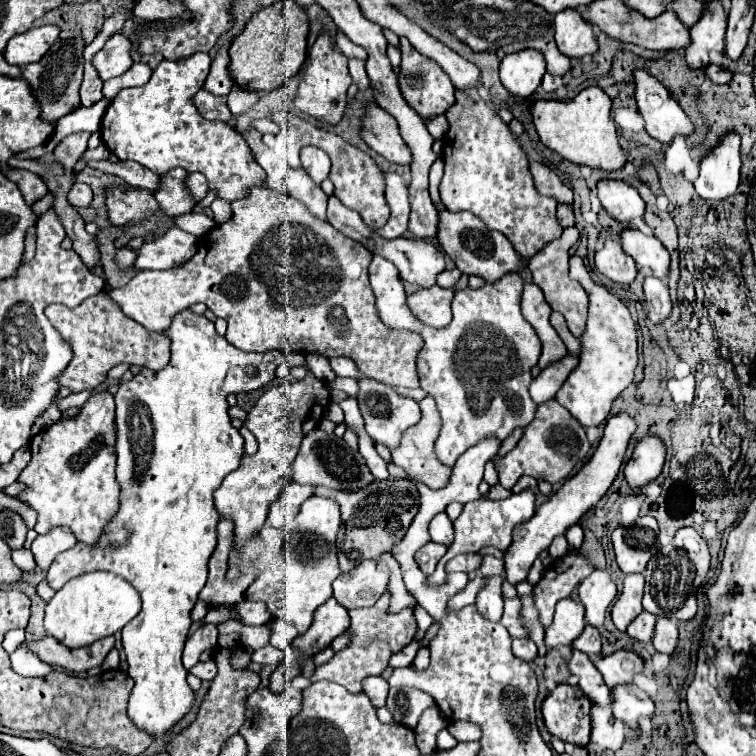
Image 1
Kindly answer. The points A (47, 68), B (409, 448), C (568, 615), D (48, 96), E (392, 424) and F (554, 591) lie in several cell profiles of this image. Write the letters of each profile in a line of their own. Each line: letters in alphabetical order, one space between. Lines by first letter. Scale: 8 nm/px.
A D
B
C
E
F

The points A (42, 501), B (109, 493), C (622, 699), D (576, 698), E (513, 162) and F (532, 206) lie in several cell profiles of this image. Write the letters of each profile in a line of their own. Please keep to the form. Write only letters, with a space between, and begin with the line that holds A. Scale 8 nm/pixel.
A B
C
D
E F

